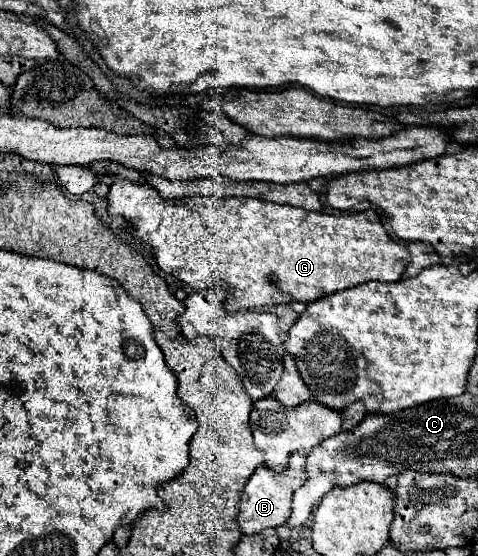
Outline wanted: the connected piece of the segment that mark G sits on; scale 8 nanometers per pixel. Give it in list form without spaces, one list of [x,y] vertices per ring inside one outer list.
[[[116,180],[110,186],[108,192],[108,216],[112,218],[124,218],[130,228],[132,228],[132,236],[138,238],[144,244],[144,238],[164,238],[164,242],[156,242],[156,252],[158,254],[180,254],[180,268],[176,272],[180,272],[180,276],[176,274],[176,278],[180,278],[182,282],[190,284],[194,288],[194,292],[202,292],[208,288],[216,288],[222,286],[228,294],[228,308],[225,308],[226,298],[220,299],[224,309],[228,312],[236,312],[236,310],[250,310],[250,308],[260,308],[260,306],[268,306],[268,304],[292,304],[292,302],[312,302],[318,300],[322,296],[334,294],[338,290],[346,290],[346,288],[354,288],[360,286],[362,282],[370,282],[370,280],[380,280],[380,282],[398,282],[400,276],[404,274],[404,268],[408,264],[408,250],[404,244],[394,242],[382,222],[380,216],[376,214],[376,210],[364,210],[358,214],[348,215],[330,215],[324,212],[308,211],[302,208],[294,208],[294,206],[282,206],[282,204],[274,204],[274,202],[262,202],[258,198],[240,197],[240,196],[224,196],[224,198],[216,198],[216,196],[186,196],[182,200],[164,200],[158,196],[158,192],[148,186],[148,184],[140,184],[140,182],[128,182],[128,180]]]

